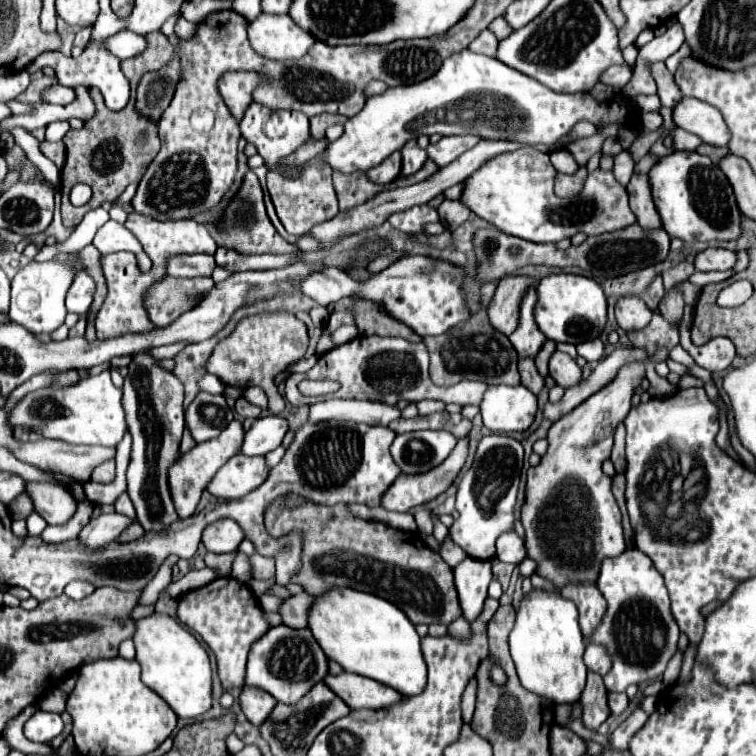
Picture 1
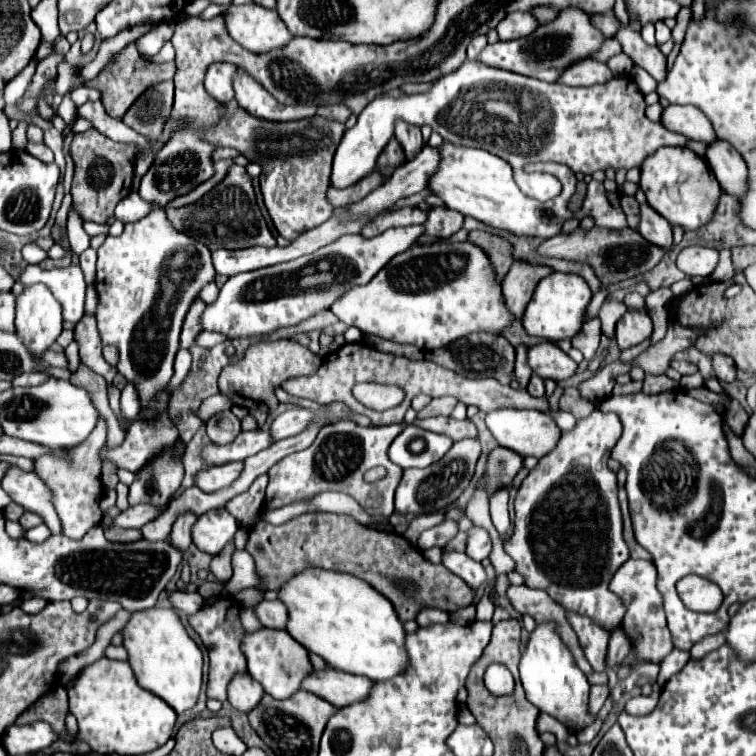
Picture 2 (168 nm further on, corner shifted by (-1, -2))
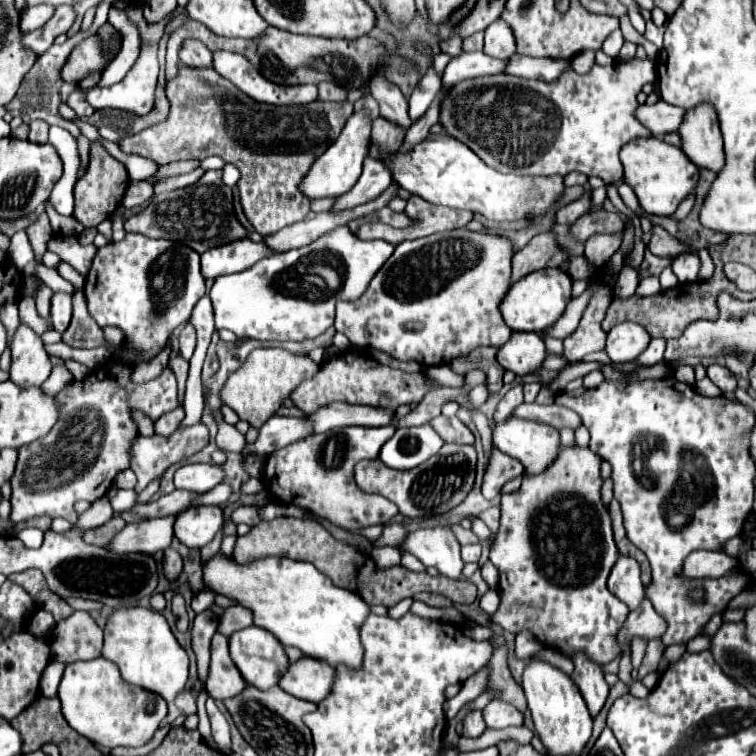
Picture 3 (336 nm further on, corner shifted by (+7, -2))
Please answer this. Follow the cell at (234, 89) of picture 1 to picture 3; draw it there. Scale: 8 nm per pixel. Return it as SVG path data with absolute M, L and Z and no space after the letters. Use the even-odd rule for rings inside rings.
M196 40L184 42L184 50L180 50L180 60L188 68L212 68L212 52Z

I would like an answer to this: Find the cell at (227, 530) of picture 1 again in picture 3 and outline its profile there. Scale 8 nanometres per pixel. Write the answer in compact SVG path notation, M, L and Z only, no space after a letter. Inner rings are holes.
M218 506L188 508L176 516L174 536L190 550L200 550L214 540L222 522L224 518Z

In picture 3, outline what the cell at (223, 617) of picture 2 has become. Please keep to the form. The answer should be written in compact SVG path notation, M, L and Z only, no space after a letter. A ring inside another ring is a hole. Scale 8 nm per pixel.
M214 698L206 700L206 710L208 710L208 718L212 722L212 736L214 736L214 740L222 748L230 748L230 726L228 726L226 718L222 716L222 712L216 708Z

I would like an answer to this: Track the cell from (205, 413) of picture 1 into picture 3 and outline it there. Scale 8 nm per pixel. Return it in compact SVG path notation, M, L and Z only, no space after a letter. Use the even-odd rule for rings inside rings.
M218 422L218 434L216 434L216 444L224 452L240 452L244 448L246 438L230 424Z

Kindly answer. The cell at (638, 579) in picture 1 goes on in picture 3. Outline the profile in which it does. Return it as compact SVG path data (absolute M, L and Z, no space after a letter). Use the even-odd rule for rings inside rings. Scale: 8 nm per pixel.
M620 556L610 572L608 590L616 598L620 598L630 610L636 610L646 598L644 584L640 580L640 564L634 558Z

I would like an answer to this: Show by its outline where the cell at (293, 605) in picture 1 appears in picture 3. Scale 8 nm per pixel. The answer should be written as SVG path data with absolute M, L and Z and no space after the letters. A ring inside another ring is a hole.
M232 606L232 608L226 608L224 616L220 618L220 626L218 630L226 636L234 634L236 630L242 630L242 628L248 628L248 626L254 626L254 618L252 618L252 610L250 608L244 608L244 606Z

